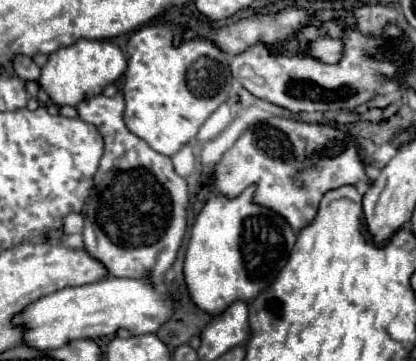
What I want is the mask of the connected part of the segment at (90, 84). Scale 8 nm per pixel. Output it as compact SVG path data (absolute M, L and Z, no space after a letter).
M80 39L74 45L62 47L48 57L48 63L42 67L42 75L38 83L56 105L76 107L80 101L100 95L102 89L114 83L124 71L126 71L126 57L118 45L110 41Z

